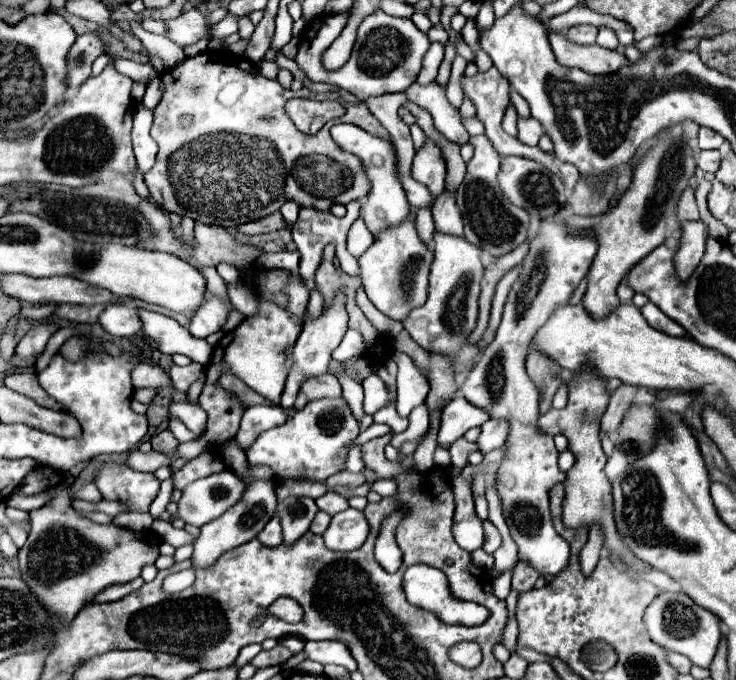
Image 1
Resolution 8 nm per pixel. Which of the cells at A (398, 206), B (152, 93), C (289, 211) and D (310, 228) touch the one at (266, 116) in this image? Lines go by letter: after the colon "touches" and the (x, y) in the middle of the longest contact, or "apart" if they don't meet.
A: touches (370, 133)
B: touches (161, 91)
C: touches (291, 200)
D: touches (314, 208)

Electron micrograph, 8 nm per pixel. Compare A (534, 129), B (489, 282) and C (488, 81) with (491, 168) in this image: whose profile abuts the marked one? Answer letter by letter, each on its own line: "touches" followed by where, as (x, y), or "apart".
A: apart
B: touches (509, 251)
C: touches (492, 145)

